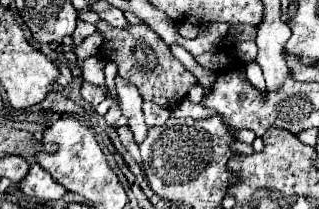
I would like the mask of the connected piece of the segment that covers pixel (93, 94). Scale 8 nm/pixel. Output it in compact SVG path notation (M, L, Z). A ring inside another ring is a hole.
M82 81L80 93L82 93L82 97L84 97L88 103L92 103L92 105L98 105L100 101L106 99L106 91L100 89L100 87L96 87L96 85L92 85L92 83L88 83L88 81Z

